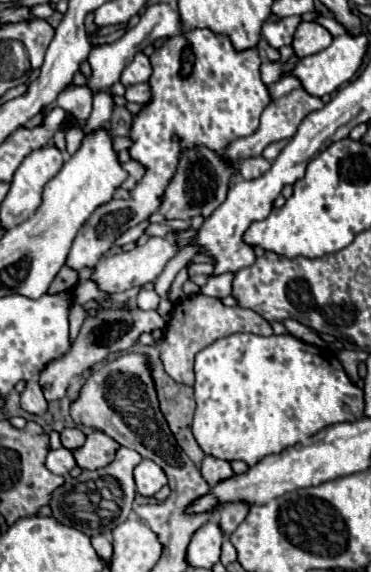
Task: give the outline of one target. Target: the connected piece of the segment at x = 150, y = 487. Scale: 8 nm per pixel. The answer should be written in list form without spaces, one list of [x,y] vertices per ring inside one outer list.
[[[143,459],[135,467],[135,483],[137,483],[139,493],[149,497],[149,495],[155,495],[163,485],[167,485],[167,475],[157,463]]]

